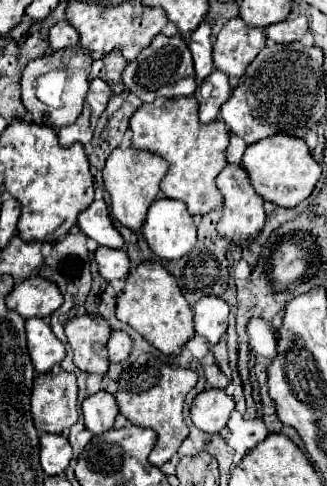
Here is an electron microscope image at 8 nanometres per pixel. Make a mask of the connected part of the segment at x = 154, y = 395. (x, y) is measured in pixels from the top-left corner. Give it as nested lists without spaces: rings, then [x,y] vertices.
[[[152,358],[150,362],[138,368],[128,366],[126,370],[122,370],[118,378],[118,390],[114,398],[120,406],[120,414],[126,416],[132,424],[152,428],[158,434],[156,446],[150,454],[150,462],[158,468],[178,452],[182,440],[188,436],[188,426],[184,424],[182,418],[182,404],[186,394],[196,386],[196,380],[198,380],[196,372],[186,368],[170,368],[160,358]]]

